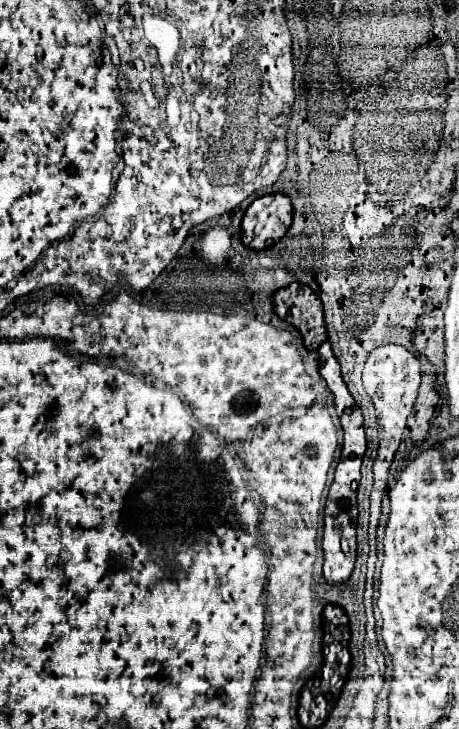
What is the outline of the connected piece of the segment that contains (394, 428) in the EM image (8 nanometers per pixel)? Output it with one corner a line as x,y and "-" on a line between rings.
389,344
389,346
375,348
369,354
363,368
363,386
371,396
377,412
378,433
386,433
390,436
403,434
407,416
411,414
419,392
419,382
421,382
421,364
417,356
411,354
407,348

